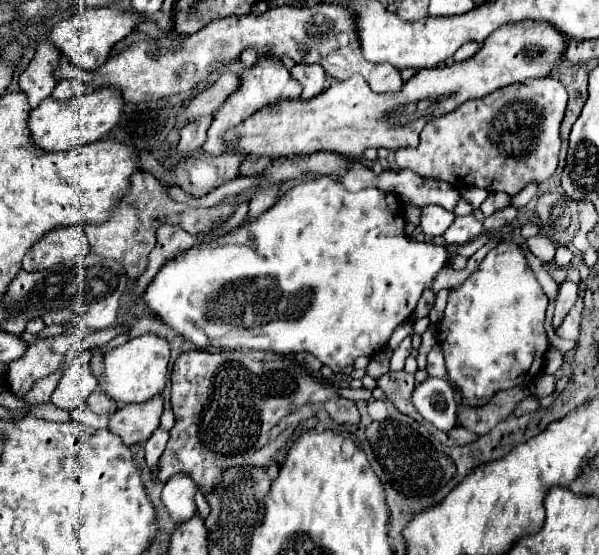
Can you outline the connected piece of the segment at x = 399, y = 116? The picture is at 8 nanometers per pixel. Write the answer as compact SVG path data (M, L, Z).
M519 22L513 26L501 26L495 30L487 42L481 46L481 50L465 60L455 62L453 66L445 68L423 68L419 70L411 80L405 82L405 86L399 92L389 94L375 94L365 78L361 74L353 74L349 80L333 82L327 90L317 94L311 100L293 98L293 102L273 102L273 106L261 108L261 112L249 116L245 122L235 126L229 134L223 134L223 142L231 152L243 152L243 154L263 154L271 158L285 158L293 154L311 154L317 150L337 150L339 154L349 156L361 156L367 148L387 148L387 150L399 150L405 146L417 146L419 134L425 126L425 122L443 116L451 112L455 106L459 106L465 100L487 96L507 84L513 82L525 82L529 78L545 78L549 76L551 68L559 60L559 54L565 50L565 36L557 34L553 26L547 22Z

